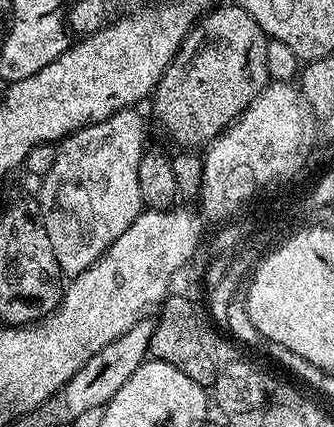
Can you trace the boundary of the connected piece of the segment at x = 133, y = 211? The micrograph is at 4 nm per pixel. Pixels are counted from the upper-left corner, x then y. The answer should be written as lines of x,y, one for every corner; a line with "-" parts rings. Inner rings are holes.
133,107
118,108
117,112
110,113
109,117
103,118
101,121
90,121
80,128
72,130
68,136
60,138
59,144
56,146
57,154
55,155
55,161
45,176
40,178
41,197
39,196
39,212
41,222
45,225
47,239
51,239
51,251
55,251
58,270
62,274
69,273
68,276
70,278
78,277
83,271
87,271
87,267
95,264
107,251
110,243
115,239
119,239
119,235
123,235
123,231
127,231
127,227
131,227
131,223
135,223
137,216
143,212
141,196
139,195
139,159
146,148
145,121
135,110
136,108

